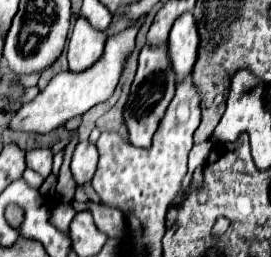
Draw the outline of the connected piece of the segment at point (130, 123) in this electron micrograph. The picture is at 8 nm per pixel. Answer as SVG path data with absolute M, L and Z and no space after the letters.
M146 44L140 52L138 72L136 72L134 82L132 82L130 98L128 98L128 104L124 110L124 120L126 120L128 132L130 132L130 144L134 144L138 148L150 148L152 136L154 136L170 100L174 98L174 84L176 84L176 76L174 76L174 70L170 66L168 46Z

